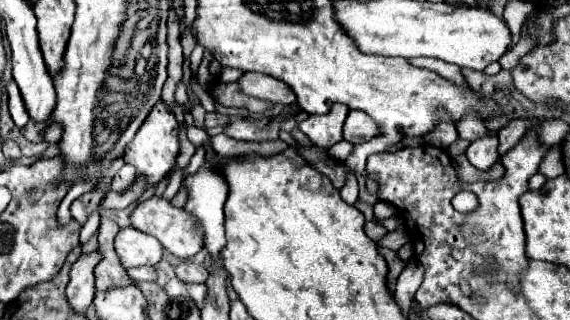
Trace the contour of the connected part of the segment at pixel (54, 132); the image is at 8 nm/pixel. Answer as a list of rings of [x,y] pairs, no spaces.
[[[49,124],[43,131],[44,141],[50,144],[55,144],[60,140],[62,132],[62,127],[59,124]]]

